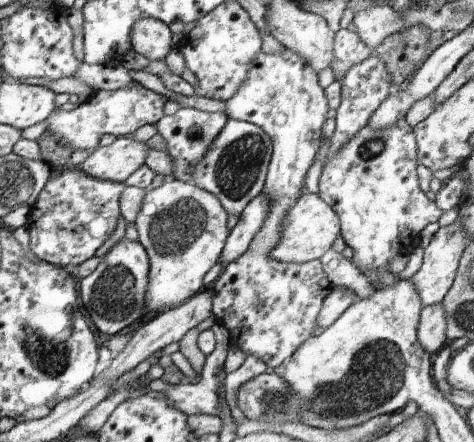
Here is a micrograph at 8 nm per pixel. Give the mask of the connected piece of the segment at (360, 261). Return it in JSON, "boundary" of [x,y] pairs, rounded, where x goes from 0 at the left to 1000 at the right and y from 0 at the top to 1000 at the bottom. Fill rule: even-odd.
{"boundary":[[[844,267],[827,290],[785,290],[768,281],[734,326],[726,321],[713,344],[705,344],[684,369],[673,403],[673,441],[722,491],[722,538],[745,566],[741,590],[759,606],[793,654],[835,643],[844,629],[823,613],[823,588],[835,575],[861,570],[873,538],[907,502],[920,502],[932,489],[932,475],[911,457],[890,430],[878,394],[878,321],[873,303],[861,290],[854,267]]]}

